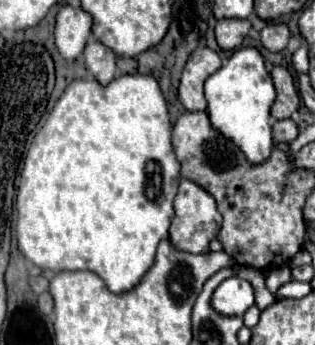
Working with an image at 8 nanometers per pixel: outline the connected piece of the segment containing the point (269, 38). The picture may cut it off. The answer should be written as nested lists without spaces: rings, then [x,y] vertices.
[[[267,24],[261,30],[261,44],[269,52],[281,52],[289,42],[289,28],[287,24]]]

